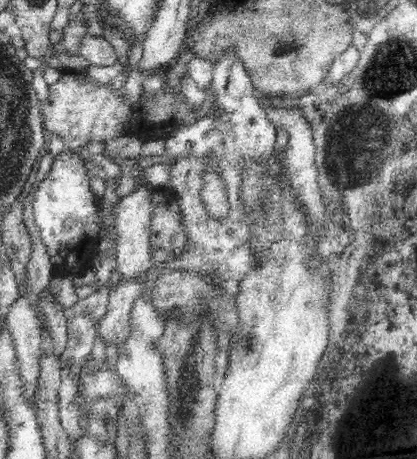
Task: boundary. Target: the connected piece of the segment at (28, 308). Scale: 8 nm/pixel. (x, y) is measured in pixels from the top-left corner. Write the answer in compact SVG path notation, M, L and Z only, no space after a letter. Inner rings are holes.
M20 295L10 305L8 330L14 339L16 347L16 359L20 377L24 381L24 397L34 405L37 374L39 373L39 358L42 356L40 350L39 318L35 309L30 305L28 297Z

